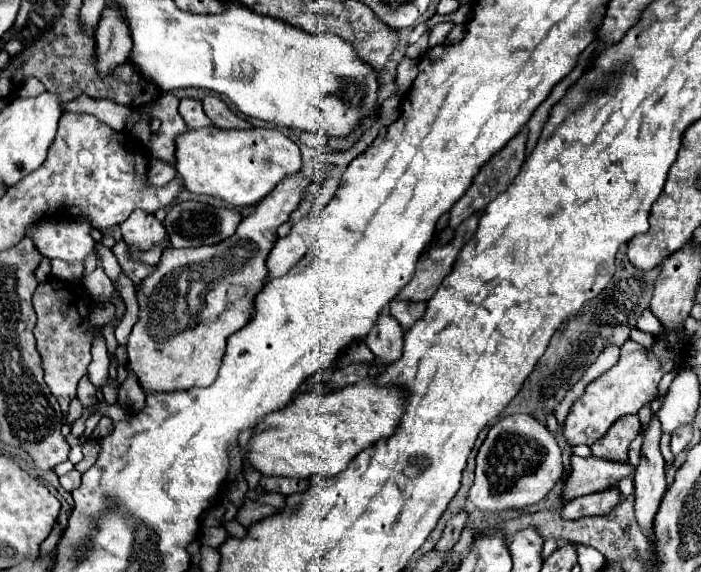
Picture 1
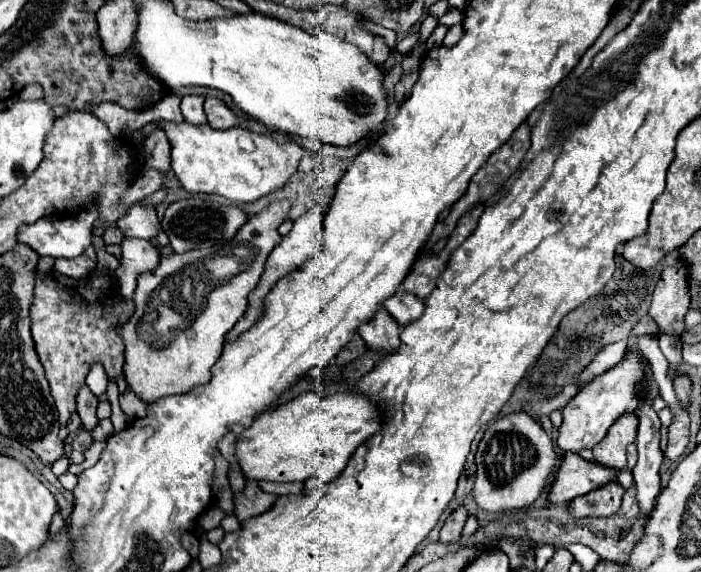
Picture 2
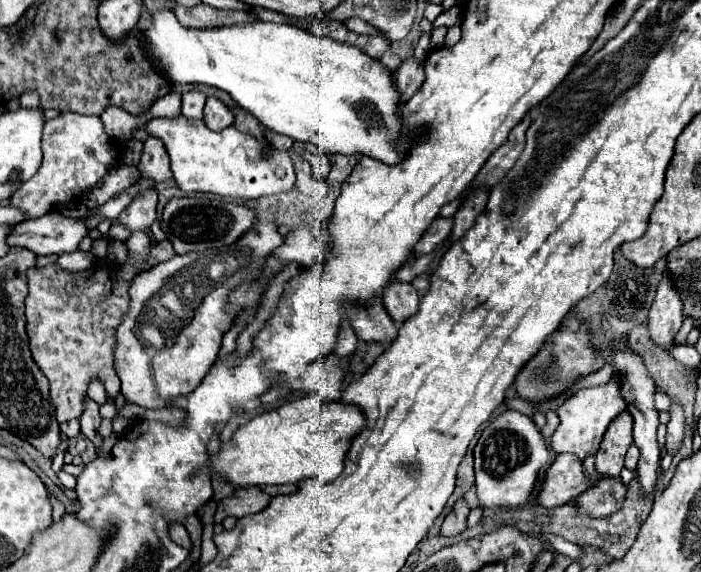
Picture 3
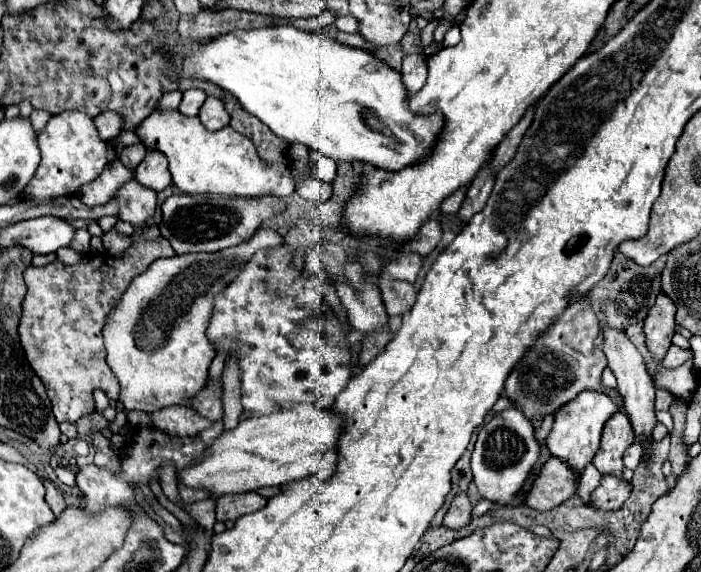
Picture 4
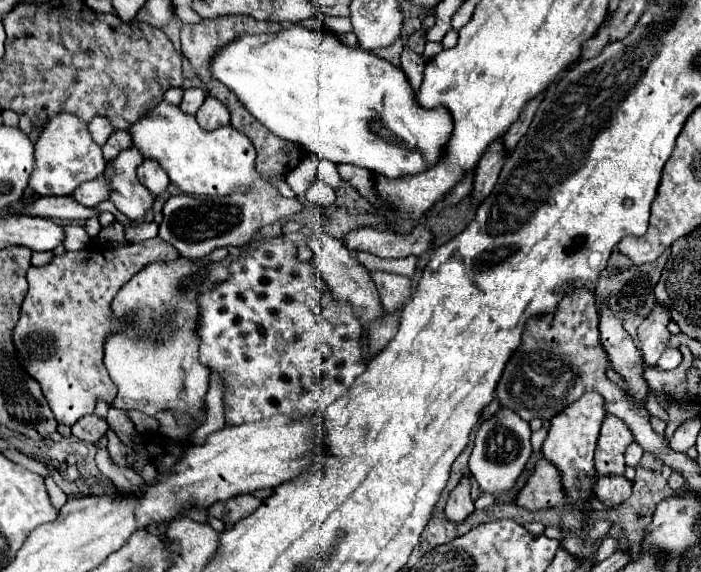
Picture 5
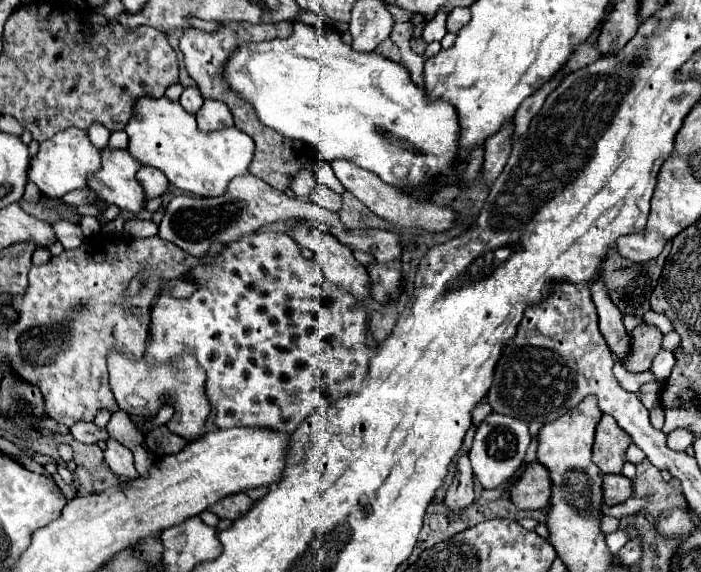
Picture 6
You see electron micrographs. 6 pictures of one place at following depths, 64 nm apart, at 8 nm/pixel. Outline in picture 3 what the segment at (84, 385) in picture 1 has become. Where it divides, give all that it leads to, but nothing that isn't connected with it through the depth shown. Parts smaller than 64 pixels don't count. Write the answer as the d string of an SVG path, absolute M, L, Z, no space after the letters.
M86 396L84 398L84 410L82 410L82 416L80 416L80 424L82 424L82 434L92 440L96 444L96 448L100 446L102 438L98 434L98 428L100 428L100 416L98 416L98 404Z

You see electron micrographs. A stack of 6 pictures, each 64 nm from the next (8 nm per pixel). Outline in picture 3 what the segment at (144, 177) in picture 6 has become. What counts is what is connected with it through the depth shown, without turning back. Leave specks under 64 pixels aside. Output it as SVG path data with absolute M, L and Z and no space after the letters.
M154 136L144 142L138 170L142 176L152 176L152 180L156 180L156 184L172 178L170 158L168 158L168 152L164 150L164 142L160 138Z

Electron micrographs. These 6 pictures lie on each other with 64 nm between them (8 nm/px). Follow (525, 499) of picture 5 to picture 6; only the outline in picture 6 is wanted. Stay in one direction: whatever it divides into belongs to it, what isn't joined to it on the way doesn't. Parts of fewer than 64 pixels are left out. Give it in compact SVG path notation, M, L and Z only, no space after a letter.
M532 462L522 478L510 488L514 506L522 510L546 510L552 498L552 478L546 466Z

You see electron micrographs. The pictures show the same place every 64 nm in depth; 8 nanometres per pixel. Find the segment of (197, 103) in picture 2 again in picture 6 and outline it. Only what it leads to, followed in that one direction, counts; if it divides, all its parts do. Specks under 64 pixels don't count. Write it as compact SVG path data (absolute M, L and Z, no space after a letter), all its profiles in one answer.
M196 86L186 88L186 90L182 92L182 96L180 96L182 108L184 108L186 112L190 112L190 114L194 114L194 112L202 106L202 102L204 102L204 98L200 96L200 90L198 90Z

